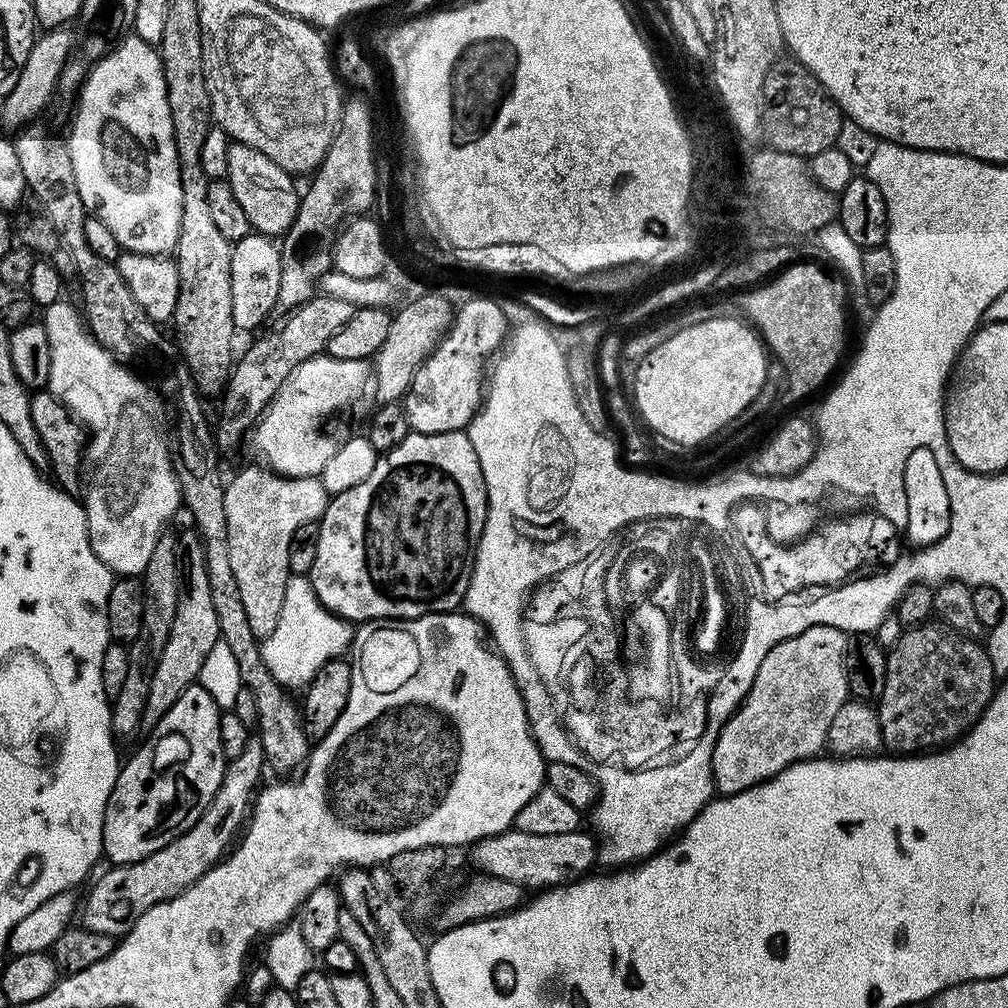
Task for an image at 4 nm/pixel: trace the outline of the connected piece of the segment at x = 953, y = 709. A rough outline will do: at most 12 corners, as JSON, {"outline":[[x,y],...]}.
{"outline":[[946,624],[887,649],[883,747],[955,744],[998,687],[985,645]]}

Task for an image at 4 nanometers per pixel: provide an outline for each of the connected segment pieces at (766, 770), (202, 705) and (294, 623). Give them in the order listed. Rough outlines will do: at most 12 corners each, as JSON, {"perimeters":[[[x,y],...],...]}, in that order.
{"perimeters":[[[848,636],[778,642],[712,755],[733,796],[819,757]],[[197,682],[123,761],[102,856],[150,858],[210,806],[222,709]],[[289,575],[278,625],[260,644],[285,688],[343,657],[355,627]]]}

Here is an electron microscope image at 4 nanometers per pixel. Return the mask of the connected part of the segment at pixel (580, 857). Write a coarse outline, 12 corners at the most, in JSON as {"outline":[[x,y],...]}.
{"outline":[[509,830],[467,852],[483,875],[525,890],[593,871],[591,831]]}

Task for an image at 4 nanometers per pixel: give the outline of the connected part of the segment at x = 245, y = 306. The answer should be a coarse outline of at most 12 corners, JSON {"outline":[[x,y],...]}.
{"outline":[[232,244],[234,326],[259,329],[277,311],[280,245]]}

